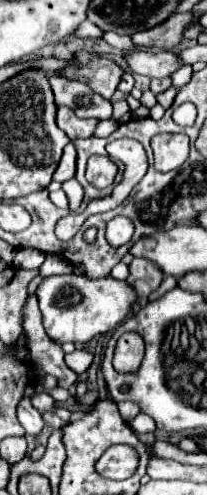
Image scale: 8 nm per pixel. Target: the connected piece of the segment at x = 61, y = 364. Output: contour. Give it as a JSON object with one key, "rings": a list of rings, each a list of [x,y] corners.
{"rings":[[[29,297],[23,309],[25,321],[23,321],[23,335],[29,341],[29,357],[33,359],[35,365],[41,365],[41,369],[49,375],[55,375],[59,381],[59,387],[69,389],[71,385],[77,383],[77,373],[73,373],[65,361],[63,361],[63,351],[57,343],[53,343],[43,325],[41,325],[41,311],[37,305],[37,297]]]}

